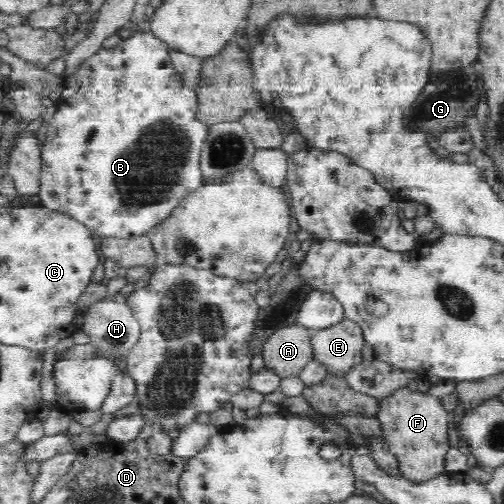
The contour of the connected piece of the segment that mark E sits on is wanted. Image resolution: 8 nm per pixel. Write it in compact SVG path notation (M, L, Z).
M344 318L328 328L311 331L312 360L324 365L328 375L348 377L363 361L364 341L361 326Z

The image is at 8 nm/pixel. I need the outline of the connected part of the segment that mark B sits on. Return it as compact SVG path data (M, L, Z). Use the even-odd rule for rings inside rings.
M136 31L130 38L121 40L114 48L102 48L96 54L88 57L68 78L61 92L58 108L51 123L47 126L47 137L41 146L41 161L43 169L40 177L41 205L71 214L83 222L96 236L130 238L146 235L149 229L154 229L180 204L184 196L200 188L206 180L200 168L200 152L209 133L209 126L197 119L197 92L182 85L182 78L176 72L171 61L170 46L158 39L151 31Z

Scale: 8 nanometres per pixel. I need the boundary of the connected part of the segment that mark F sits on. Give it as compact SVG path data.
M407 384L398 386L388 396L379 399L377 419L384 431L386 446L398 458L404 478L424 481L445 473L443 465L449 450L447 430L450 418L442 399L428 392L412 390Z

